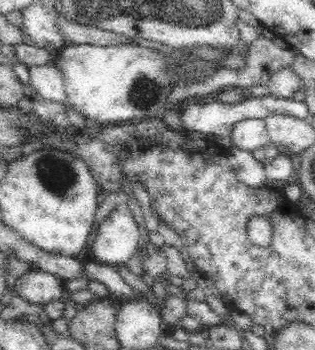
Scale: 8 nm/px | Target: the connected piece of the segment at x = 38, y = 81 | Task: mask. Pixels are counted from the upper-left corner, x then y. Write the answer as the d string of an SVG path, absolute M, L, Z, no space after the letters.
M54 61L28 66L30 89L38 92L43 98L66 103L63 88L63 77Z

